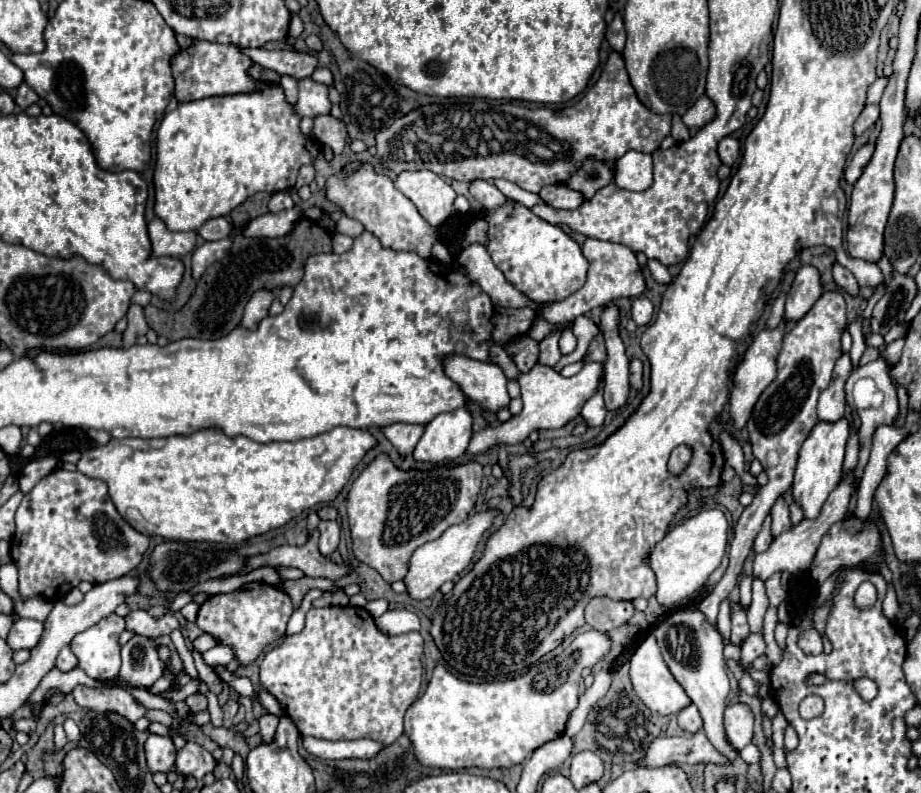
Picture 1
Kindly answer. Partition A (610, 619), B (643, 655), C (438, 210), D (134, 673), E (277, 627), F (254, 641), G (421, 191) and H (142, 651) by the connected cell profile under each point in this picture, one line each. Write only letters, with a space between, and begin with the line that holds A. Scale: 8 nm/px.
A
B
C G
D H
E F

